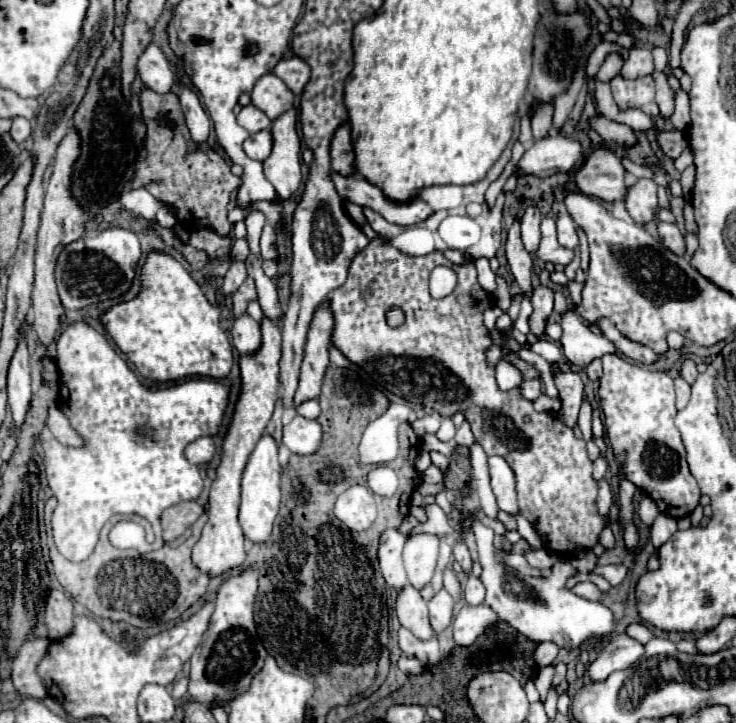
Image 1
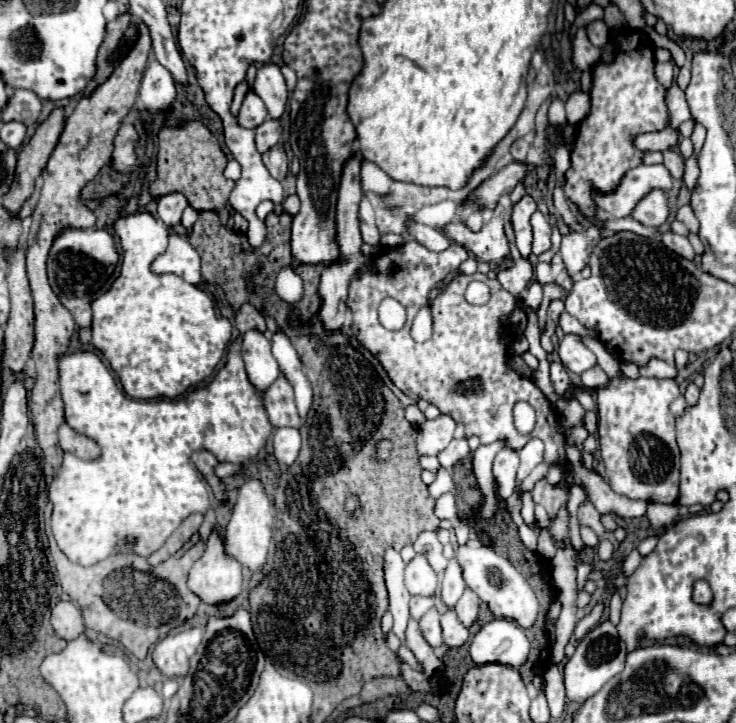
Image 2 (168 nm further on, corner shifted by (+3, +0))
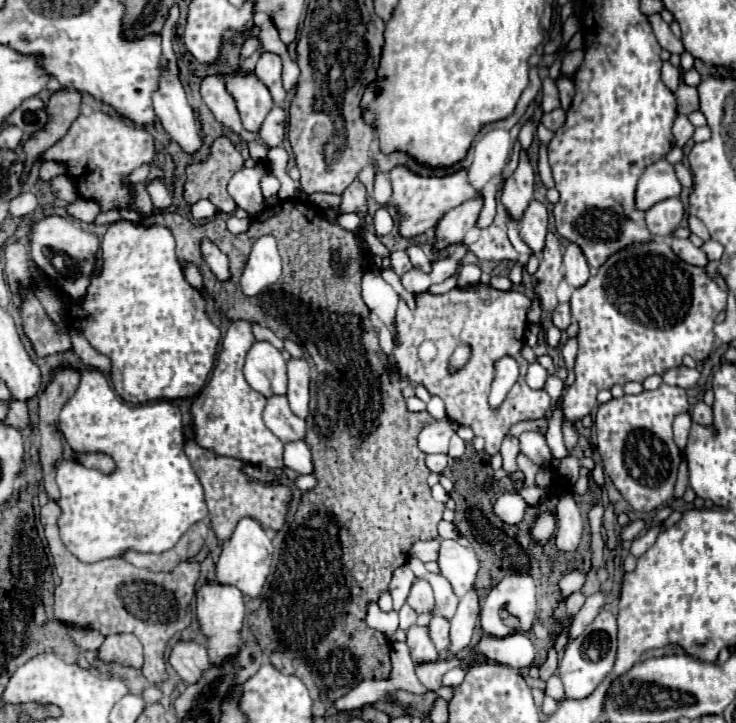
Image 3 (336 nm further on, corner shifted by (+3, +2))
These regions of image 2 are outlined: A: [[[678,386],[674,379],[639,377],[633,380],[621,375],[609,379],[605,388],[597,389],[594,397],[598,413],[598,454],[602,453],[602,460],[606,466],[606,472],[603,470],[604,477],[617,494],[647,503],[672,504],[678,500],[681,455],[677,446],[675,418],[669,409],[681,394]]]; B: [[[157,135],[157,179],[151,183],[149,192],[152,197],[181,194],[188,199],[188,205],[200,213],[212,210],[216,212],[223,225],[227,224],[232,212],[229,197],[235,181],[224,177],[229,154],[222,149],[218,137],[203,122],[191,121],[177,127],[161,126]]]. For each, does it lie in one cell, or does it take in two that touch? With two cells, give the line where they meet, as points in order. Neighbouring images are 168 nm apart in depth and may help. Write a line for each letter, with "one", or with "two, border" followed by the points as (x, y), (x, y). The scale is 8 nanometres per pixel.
A: one
B: one

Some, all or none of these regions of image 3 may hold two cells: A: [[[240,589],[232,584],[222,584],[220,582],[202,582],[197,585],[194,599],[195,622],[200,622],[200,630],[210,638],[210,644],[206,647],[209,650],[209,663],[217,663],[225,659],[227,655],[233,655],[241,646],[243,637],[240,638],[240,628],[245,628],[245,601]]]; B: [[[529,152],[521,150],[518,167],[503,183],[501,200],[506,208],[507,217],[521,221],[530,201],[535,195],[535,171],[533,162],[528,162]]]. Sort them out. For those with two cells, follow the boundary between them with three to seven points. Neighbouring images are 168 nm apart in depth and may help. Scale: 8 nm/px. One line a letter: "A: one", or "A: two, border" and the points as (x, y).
A: one
B: one

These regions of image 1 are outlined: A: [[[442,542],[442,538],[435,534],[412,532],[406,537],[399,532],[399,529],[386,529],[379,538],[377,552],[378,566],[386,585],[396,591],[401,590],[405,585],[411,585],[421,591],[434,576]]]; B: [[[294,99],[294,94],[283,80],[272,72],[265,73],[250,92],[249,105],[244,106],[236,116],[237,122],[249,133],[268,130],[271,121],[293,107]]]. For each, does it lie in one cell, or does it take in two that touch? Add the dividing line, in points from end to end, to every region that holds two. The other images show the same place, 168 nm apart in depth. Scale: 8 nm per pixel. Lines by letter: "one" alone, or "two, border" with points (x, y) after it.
A: two, border (406, 537), (401, 550), (401, 557), (408, 584)
B: two, border (250, 103), (258, 107), (271, 120)

